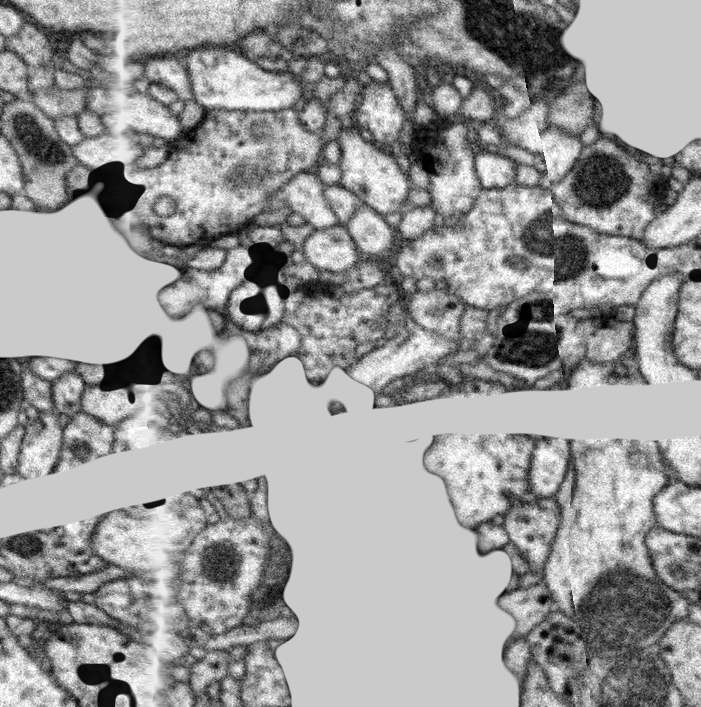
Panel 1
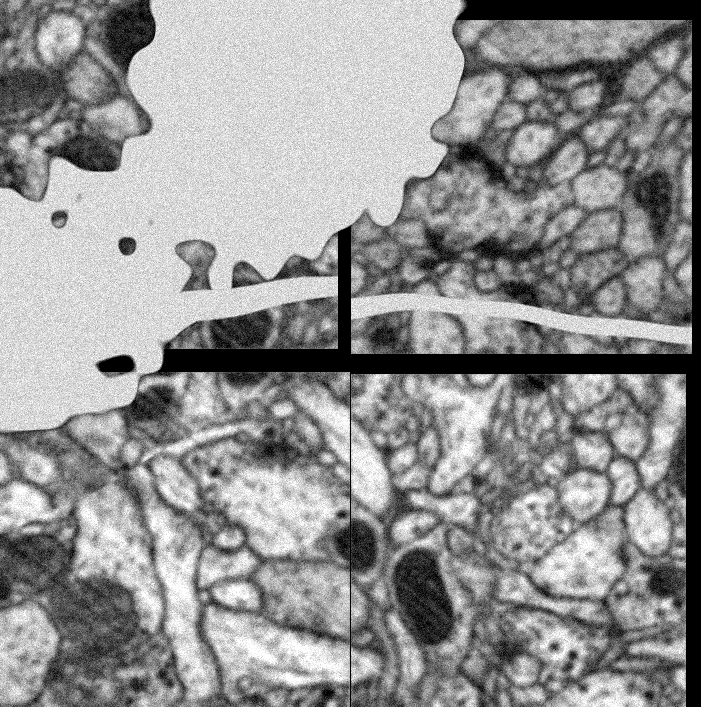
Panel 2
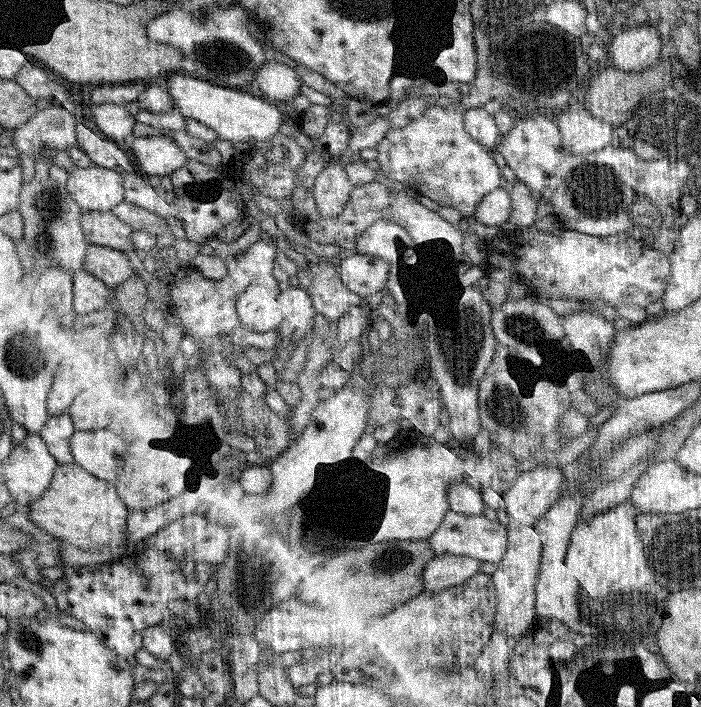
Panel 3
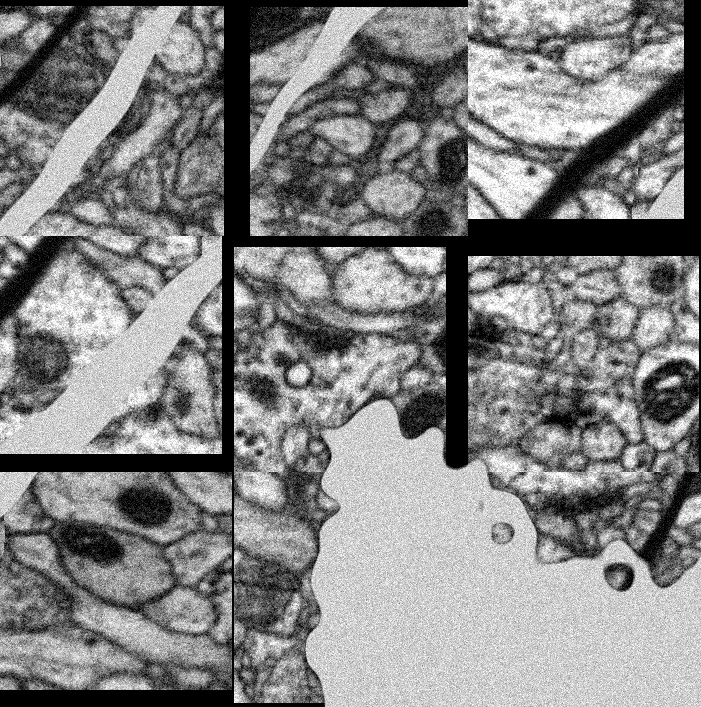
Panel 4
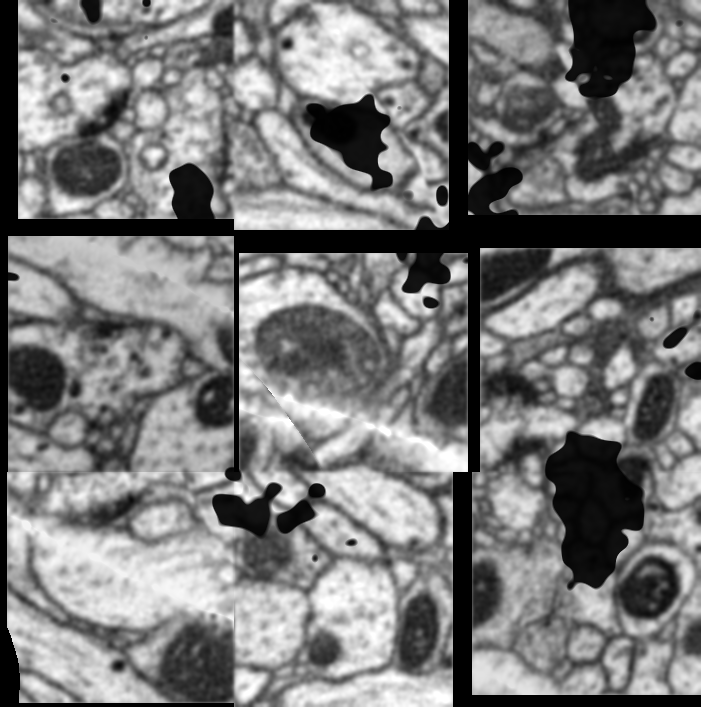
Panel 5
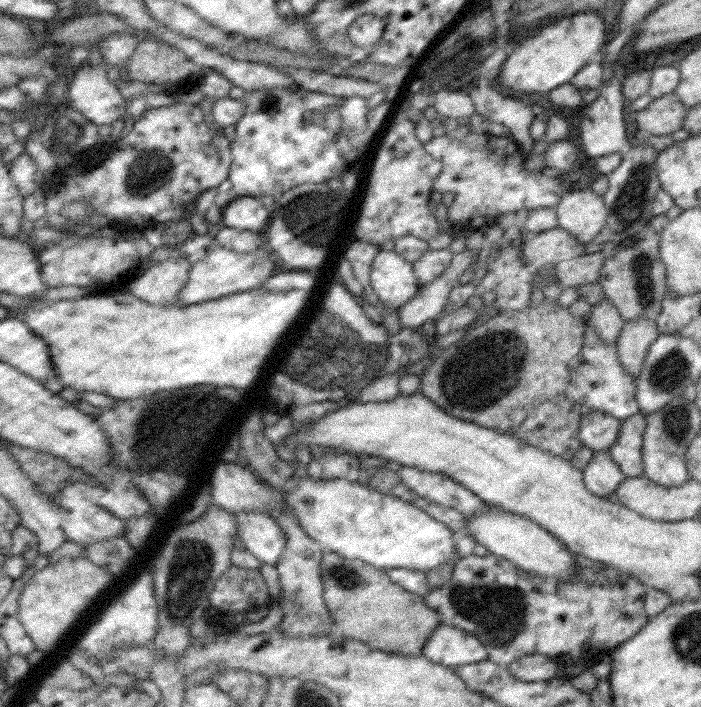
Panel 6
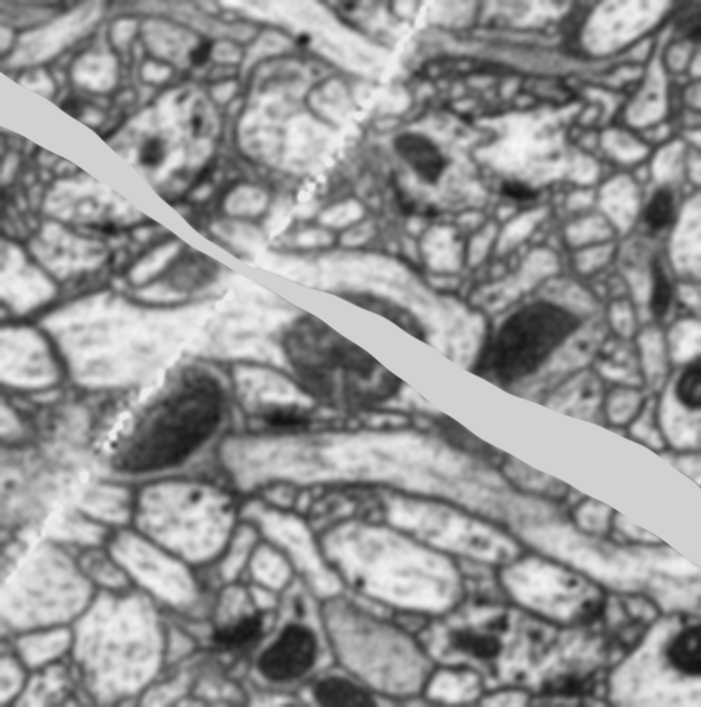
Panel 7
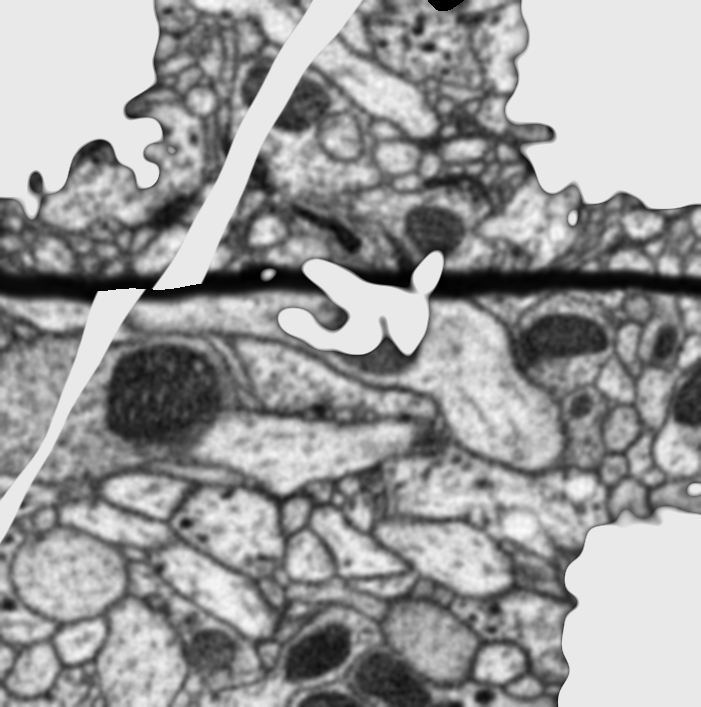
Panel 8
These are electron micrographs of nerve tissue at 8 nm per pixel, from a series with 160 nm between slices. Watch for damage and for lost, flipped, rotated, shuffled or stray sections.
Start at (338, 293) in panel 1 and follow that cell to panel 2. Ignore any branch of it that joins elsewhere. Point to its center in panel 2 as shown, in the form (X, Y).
(375, 398)

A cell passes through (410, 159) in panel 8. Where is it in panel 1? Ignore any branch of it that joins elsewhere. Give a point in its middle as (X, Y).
(305, 194)

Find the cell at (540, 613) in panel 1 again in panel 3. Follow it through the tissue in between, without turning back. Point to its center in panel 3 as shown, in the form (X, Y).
(449, 627)

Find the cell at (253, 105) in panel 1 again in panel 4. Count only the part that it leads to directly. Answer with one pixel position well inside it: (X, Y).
(285, 60)

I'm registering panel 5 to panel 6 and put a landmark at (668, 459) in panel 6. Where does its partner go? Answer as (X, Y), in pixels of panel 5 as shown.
(652, 675)

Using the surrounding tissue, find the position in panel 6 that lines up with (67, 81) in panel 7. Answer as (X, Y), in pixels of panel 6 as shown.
(58, 104)

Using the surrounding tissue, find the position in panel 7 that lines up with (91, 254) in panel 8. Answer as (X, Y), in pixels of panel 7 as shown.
(99, 247)

